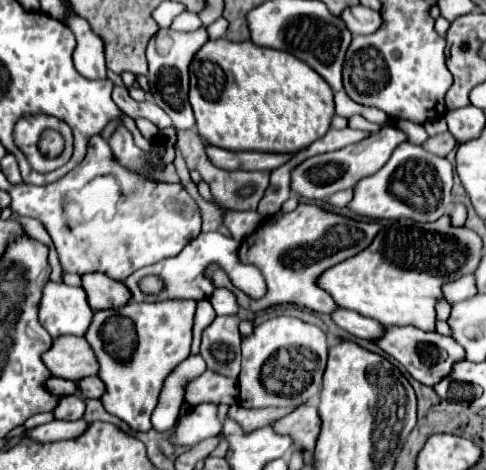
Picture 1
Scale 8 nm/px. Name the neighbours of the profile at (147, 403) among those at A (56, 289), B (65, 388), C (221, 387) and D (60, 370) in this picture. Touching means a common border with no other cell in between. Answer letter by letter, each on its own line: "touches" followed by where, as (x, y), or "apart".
A: touches (90, 324)
B: apart
C: apart
D: touches (94, 353)

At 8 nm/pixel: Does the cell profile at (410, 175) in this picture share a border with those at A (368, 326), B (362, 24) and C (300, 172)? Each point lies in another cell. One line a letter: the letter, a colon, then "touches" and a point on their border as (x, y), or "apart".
A: apart
B: apart
C: touches (382, 166)

